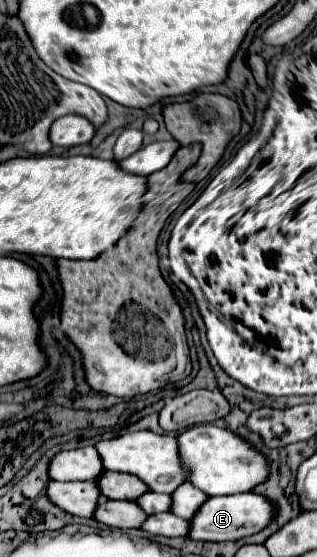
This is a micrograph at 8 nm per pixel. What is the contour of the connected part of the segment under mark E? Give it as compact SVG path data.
M239 493L239 495L227 495L227 497L211 497L193 517L191 521L191 533L189 539L197 541L237 541L243 537L251 537L265 527L271 525L275 519L275 503L267 499L265 495L257 493Z

